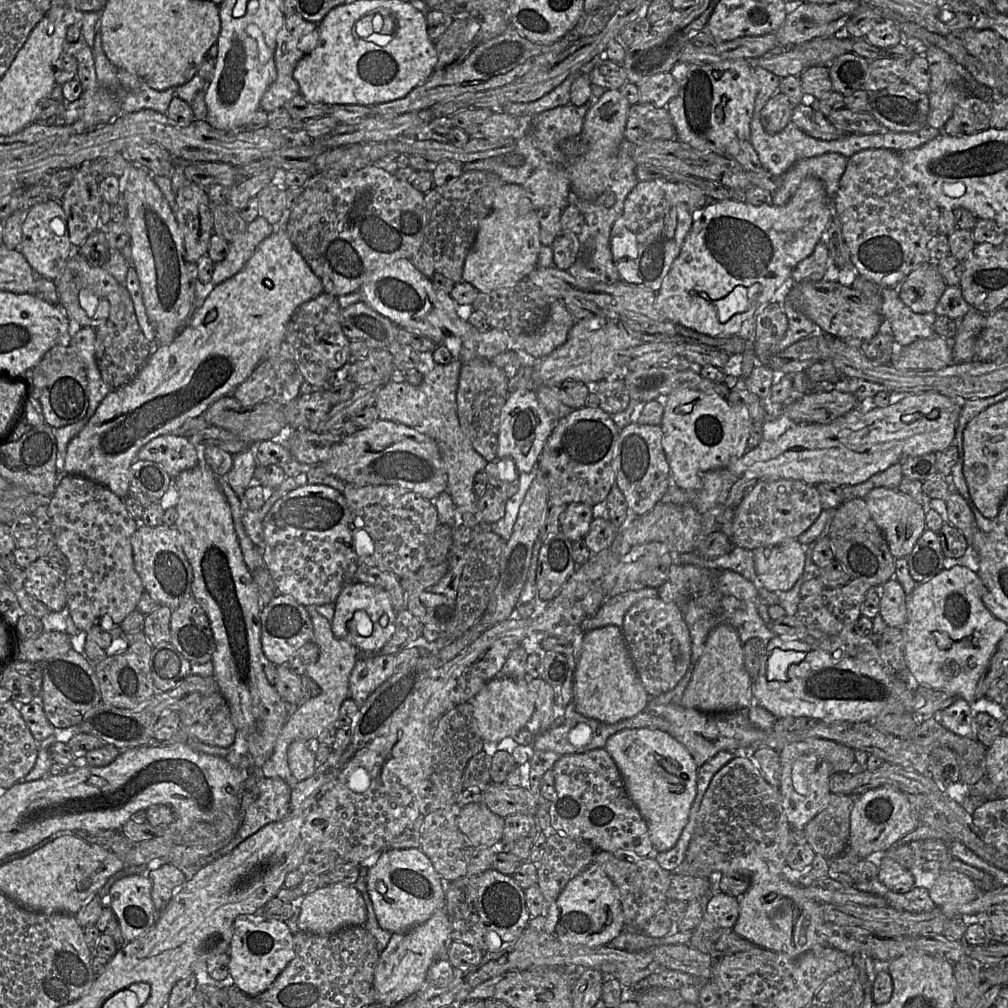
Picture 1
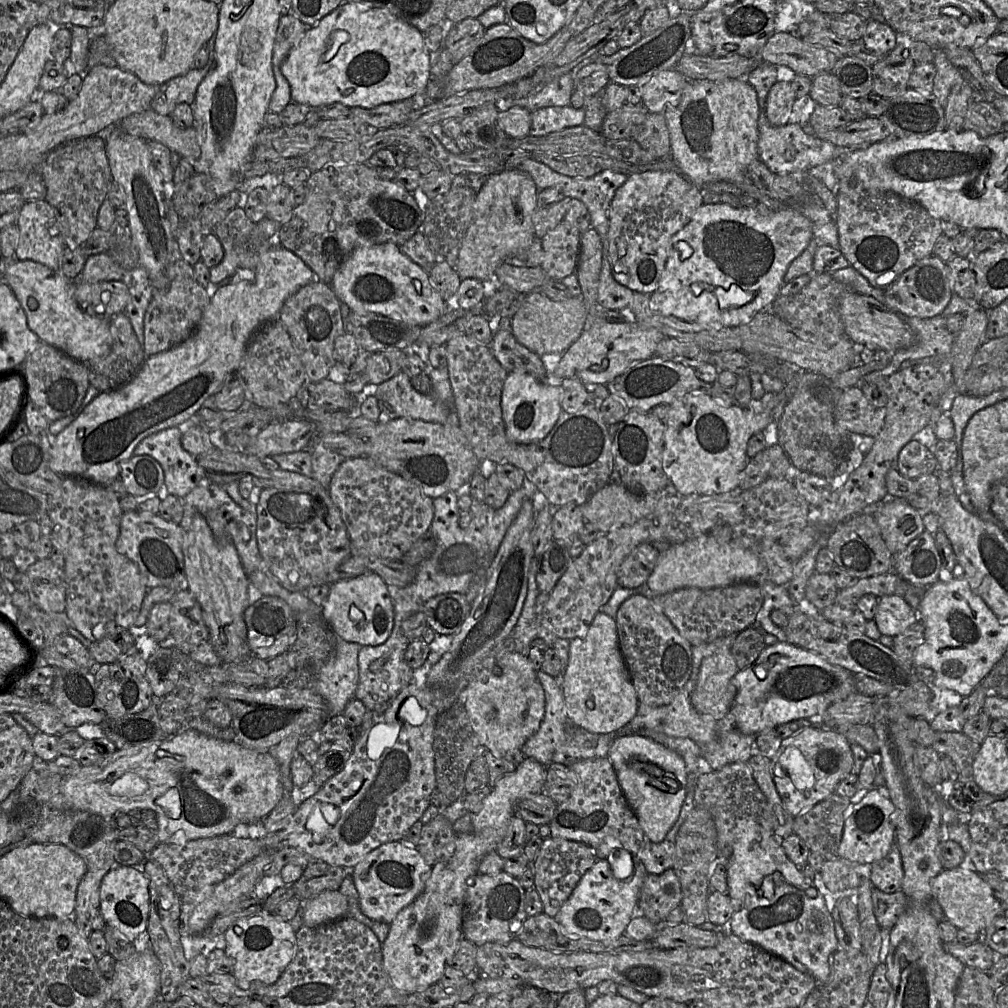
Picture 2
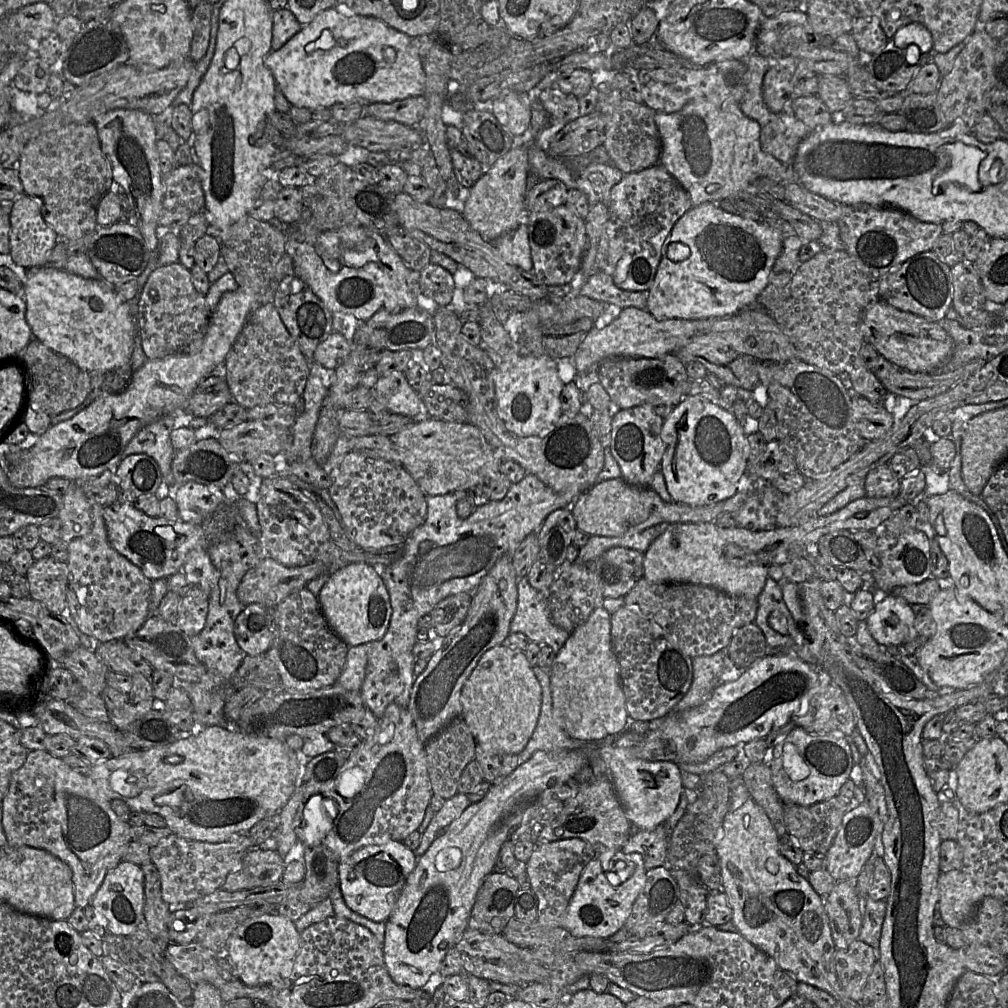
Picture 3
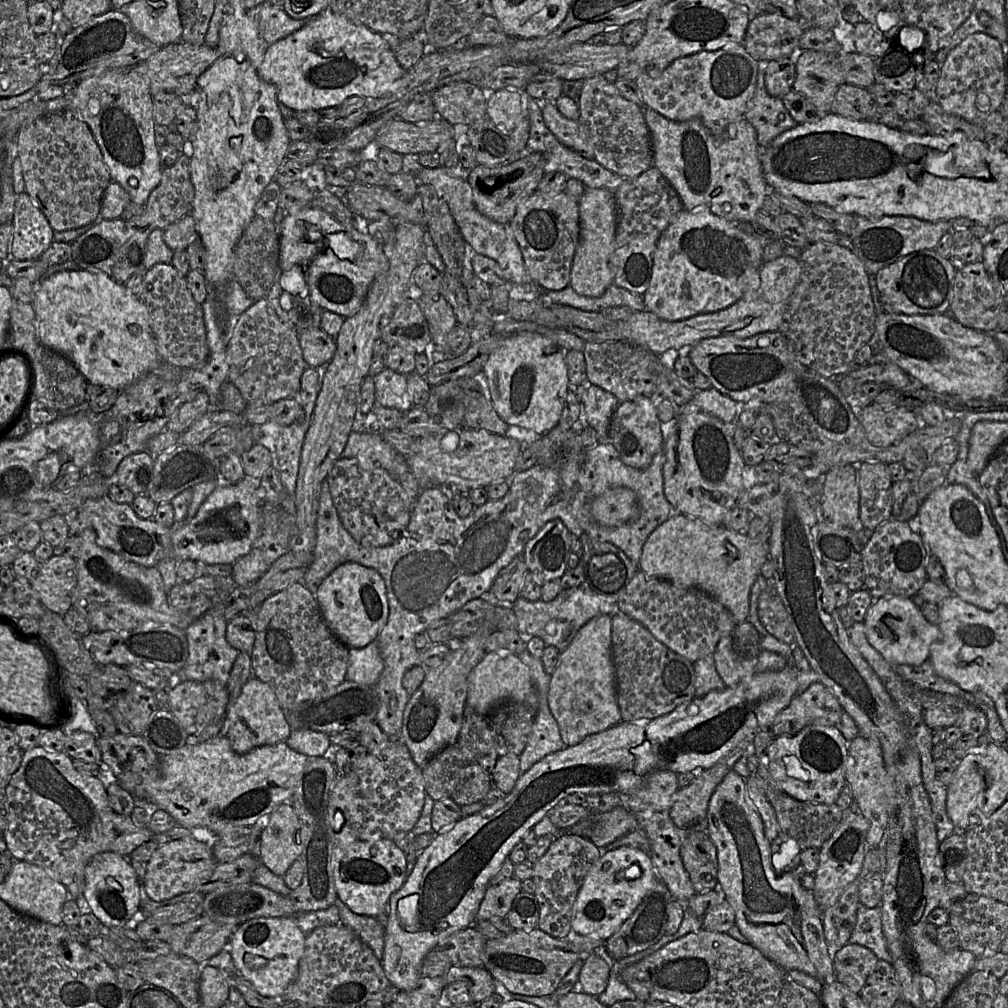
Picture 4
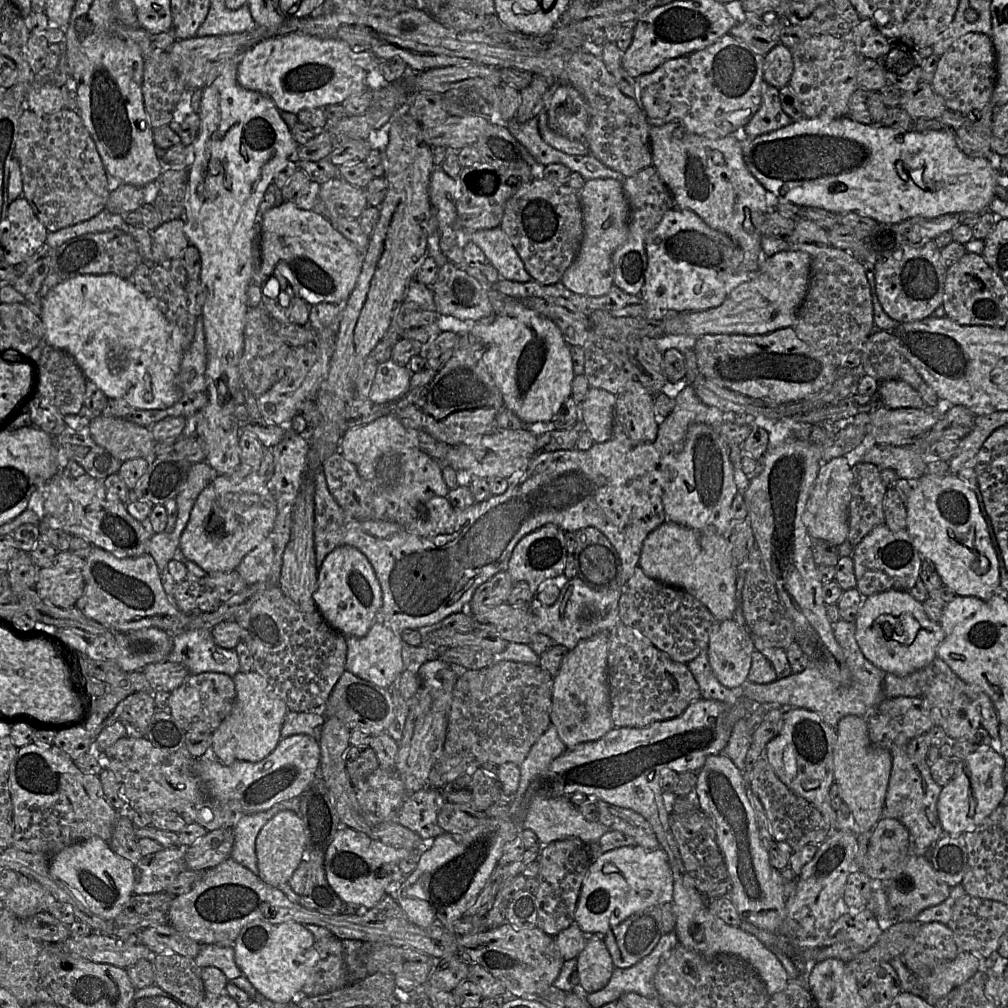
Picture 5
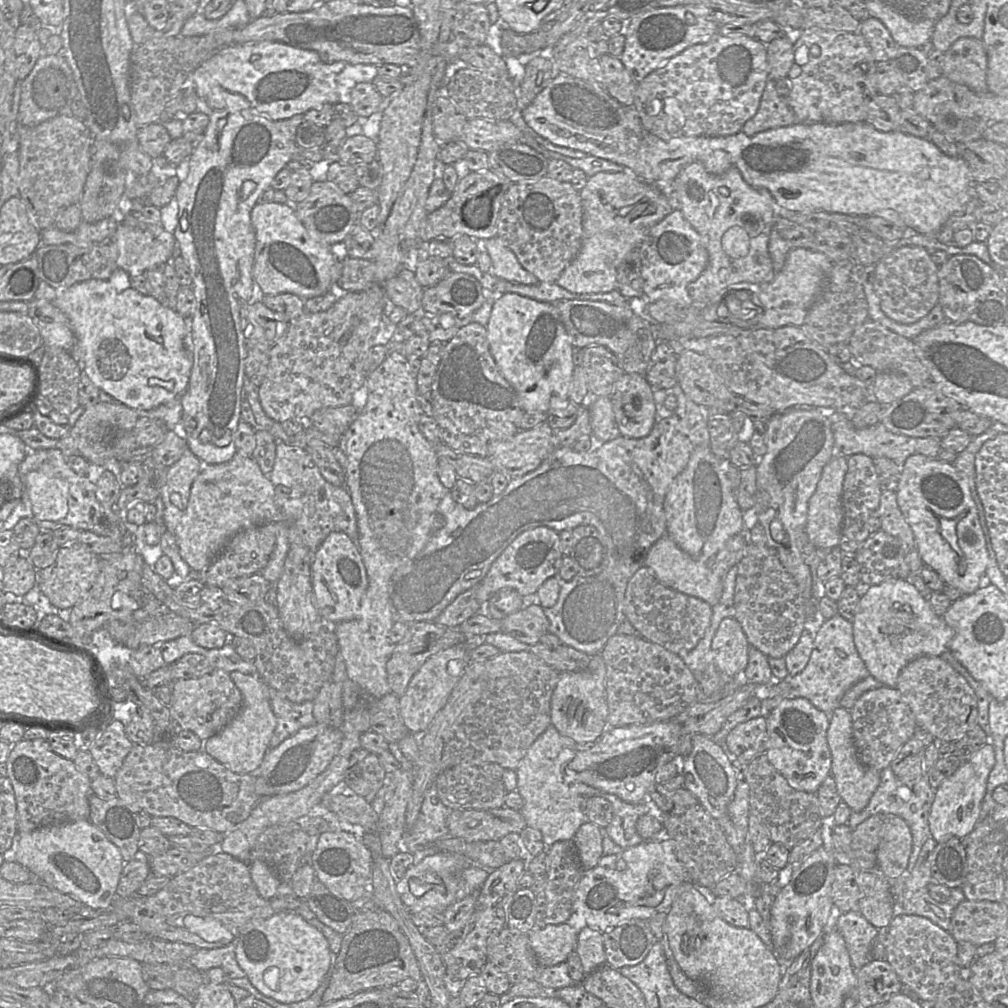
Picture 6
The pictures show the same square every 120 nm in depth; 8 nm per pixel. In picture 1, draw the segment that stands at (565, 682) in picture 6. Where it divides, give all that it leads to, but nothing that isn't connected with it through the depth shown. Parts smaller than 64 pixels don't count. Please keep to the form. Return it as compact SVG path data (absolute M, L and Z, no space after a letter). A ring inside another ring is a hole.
M608 625L587 631L582 638L573 677L572 702L574 702L576 711L587 718L613 724L644 712L649 700L650 696L646 692L629 656L621 628Z

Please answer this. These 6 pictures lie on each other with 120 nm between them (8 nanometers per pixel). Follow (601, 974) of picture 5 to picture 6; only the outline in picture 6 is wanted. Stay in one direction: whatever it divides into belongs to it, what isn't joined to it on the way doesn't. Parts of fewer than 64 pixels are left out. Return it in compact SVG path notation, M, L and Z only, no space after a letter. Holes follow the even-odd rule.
M589 926L578 933L575 951L580 957L585 975L606 964L603 933Z

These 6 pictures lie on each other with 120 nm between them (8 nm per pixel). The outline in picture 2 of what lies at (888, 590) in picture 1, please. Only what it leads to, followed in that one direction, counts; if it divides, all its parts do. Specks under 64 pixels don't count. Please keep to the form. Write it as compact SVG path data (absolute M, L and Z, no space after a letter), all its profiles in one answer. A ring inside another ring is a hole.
M899 595L879 598L873 619L882 635L894 637L919 620L918 613Z

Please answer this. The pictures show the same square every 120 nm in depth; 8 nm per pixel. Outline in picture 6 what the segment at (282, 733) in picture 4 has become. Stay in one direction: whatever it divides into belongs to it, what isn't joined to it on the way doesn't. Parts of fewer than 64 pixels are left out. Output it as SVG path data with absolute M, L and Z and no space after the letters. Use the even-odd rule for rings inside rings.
M239 671L230 672L230 677L242 694L242 707L227 726L204 741L202 750L233 772L256 773L269 750L277 723L270 703L268 685L258 676Z

